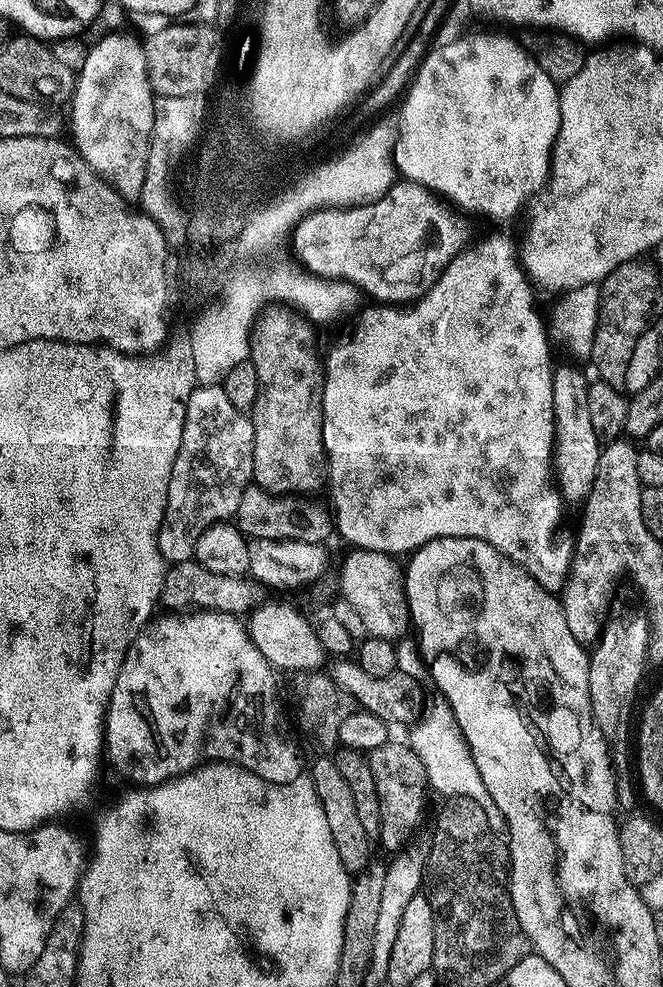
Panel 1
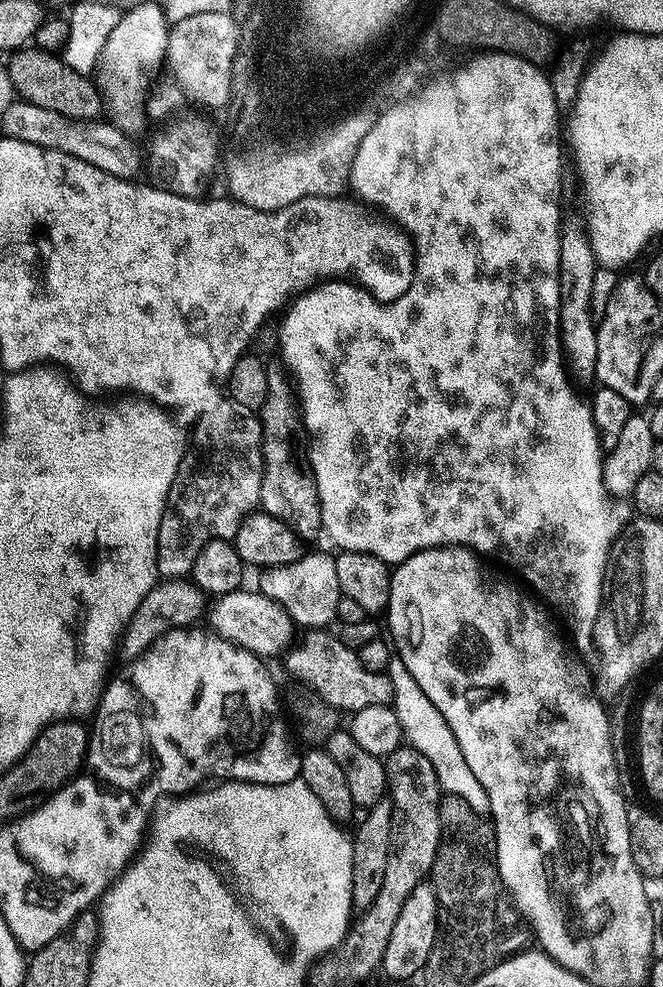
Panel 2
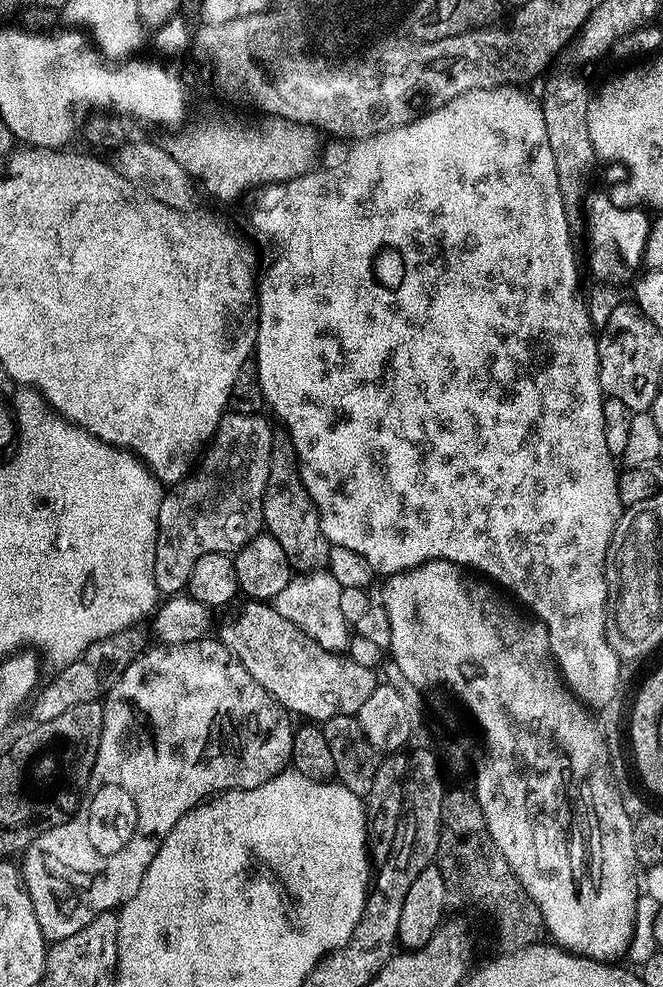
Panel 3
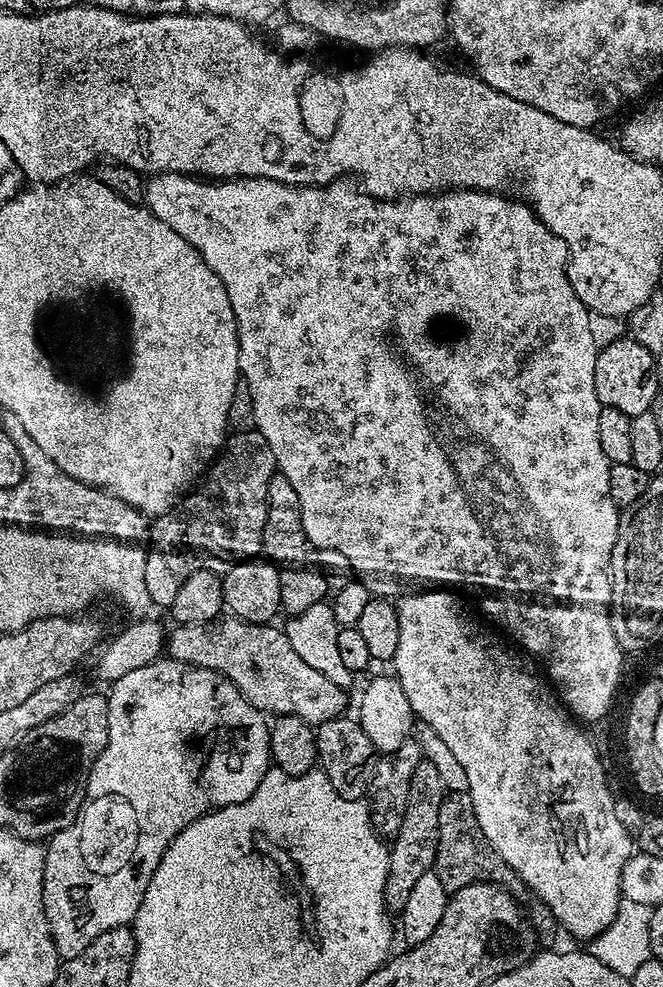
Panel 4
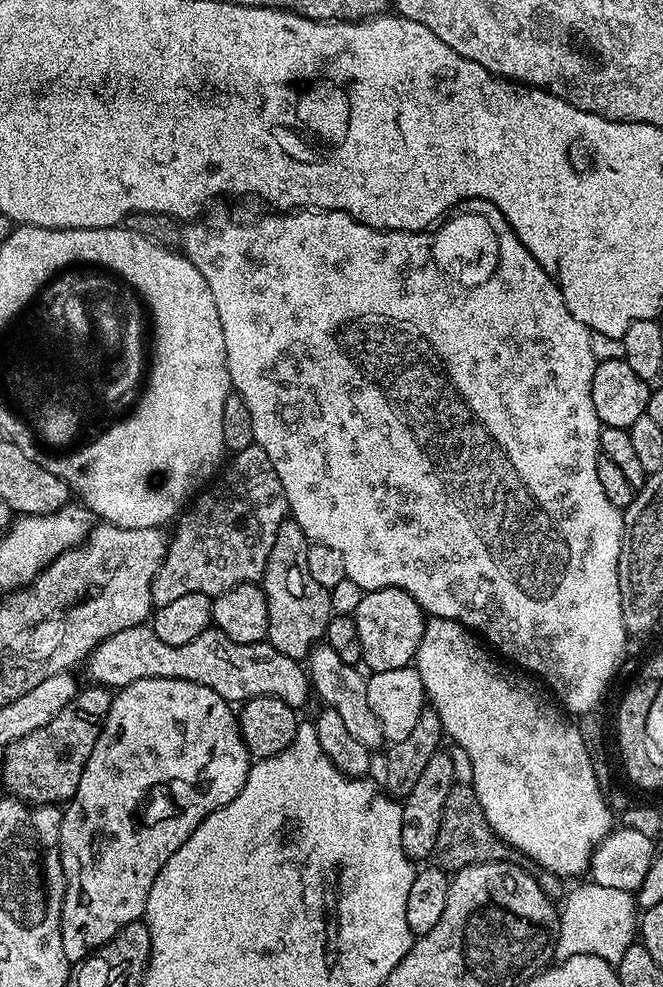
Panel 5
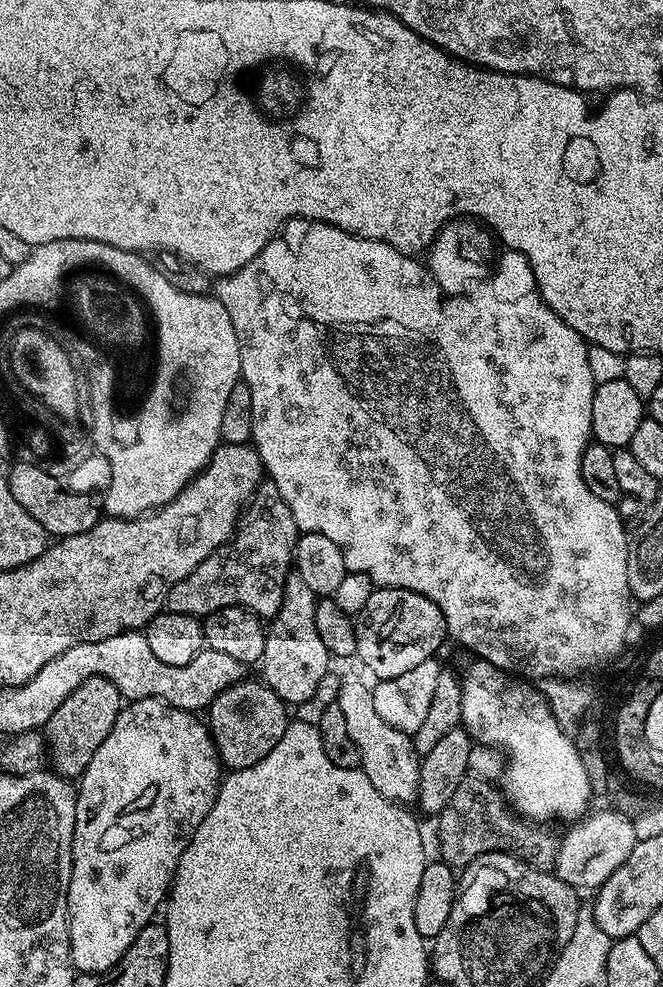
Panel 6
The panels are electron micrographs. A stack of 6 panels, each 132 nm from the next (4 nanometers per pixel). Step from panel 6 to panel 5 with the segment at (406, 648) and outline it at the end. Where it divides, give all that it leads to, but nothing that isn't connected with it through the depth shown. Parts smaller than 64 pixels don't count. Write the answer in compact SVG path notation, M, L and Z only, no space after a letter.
M379 588L365 592L354 613L358 626L358 642L362 642L360 659L369 673L393 672L407 668L415 661L426 627L426 614L406 590Z

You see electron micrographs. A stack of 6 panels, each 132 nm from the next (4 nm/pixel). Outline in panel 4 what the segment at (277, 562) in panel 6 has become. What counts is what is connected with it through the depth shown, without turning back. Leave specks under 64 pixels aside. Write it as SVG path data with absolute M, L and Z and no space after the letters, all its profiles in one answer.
M233 431L225 439L223 448L199 483L178 506L151 521L152 548L150 544L146 552L146 590L153 605L161 604L164 610L171 609L174 594L178 594L184 579L194 571L192 548L212 556L256 558L261 555L268 509L266 490L276 471L276 459L260 432Z

